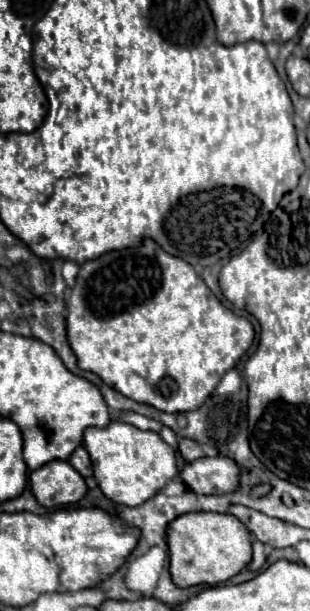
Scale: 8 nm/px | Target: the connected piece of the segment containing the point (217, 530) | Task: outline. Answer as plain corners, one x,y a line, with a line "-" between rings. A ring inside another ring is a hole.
184,513
180,519
174,519
168,523
166,531
166,543
168,543
168,553
170,553
170,577
176,583
176,587
192,587
192,585
218,585
222,581
228,581
236,573
240,573
252,559
252,545
250,545
250,535
246,527
228,513

